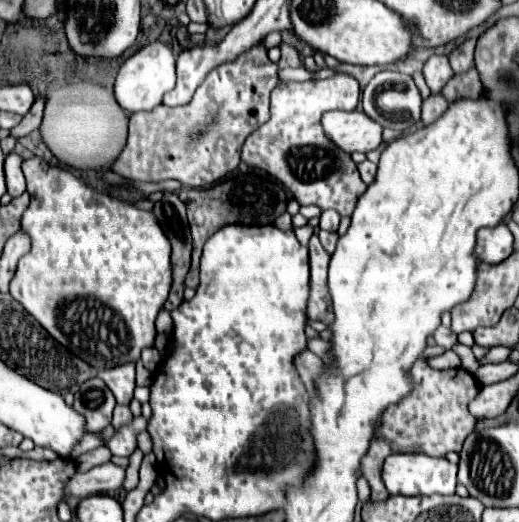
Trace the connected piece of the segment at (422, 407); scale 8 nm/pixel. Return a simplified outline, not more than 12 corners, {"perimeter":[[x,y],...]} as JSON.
{"perimeter":[[416,362],[412,394],[388,410],[362,460],[384,500],[384,458],[460,452],[480,384]]}

